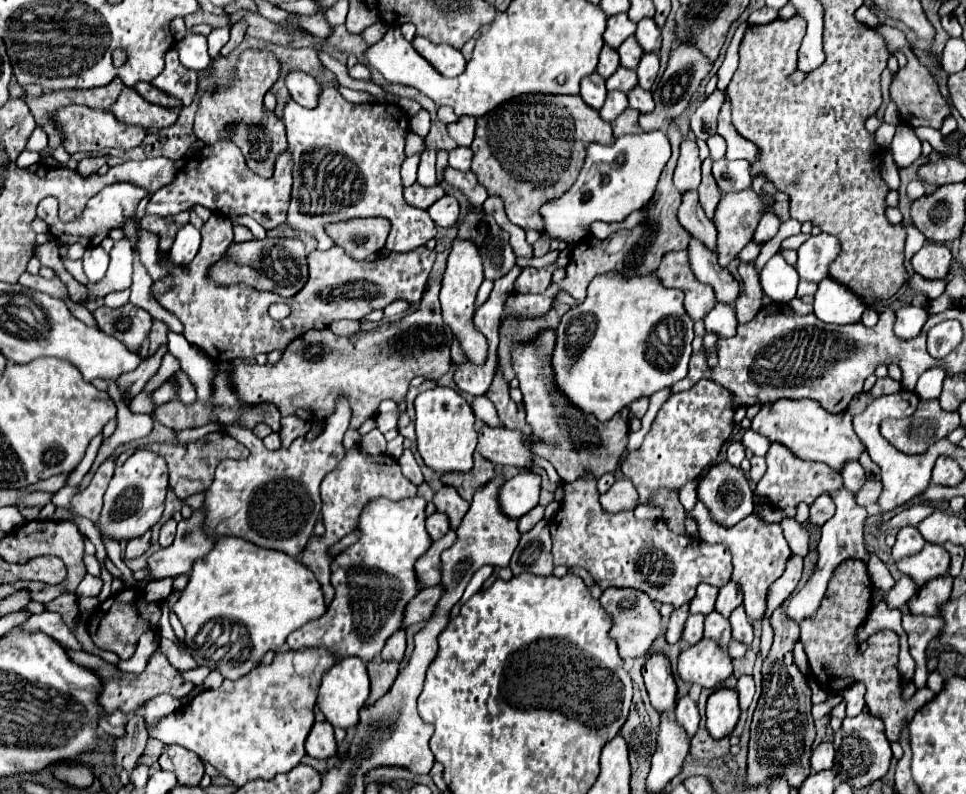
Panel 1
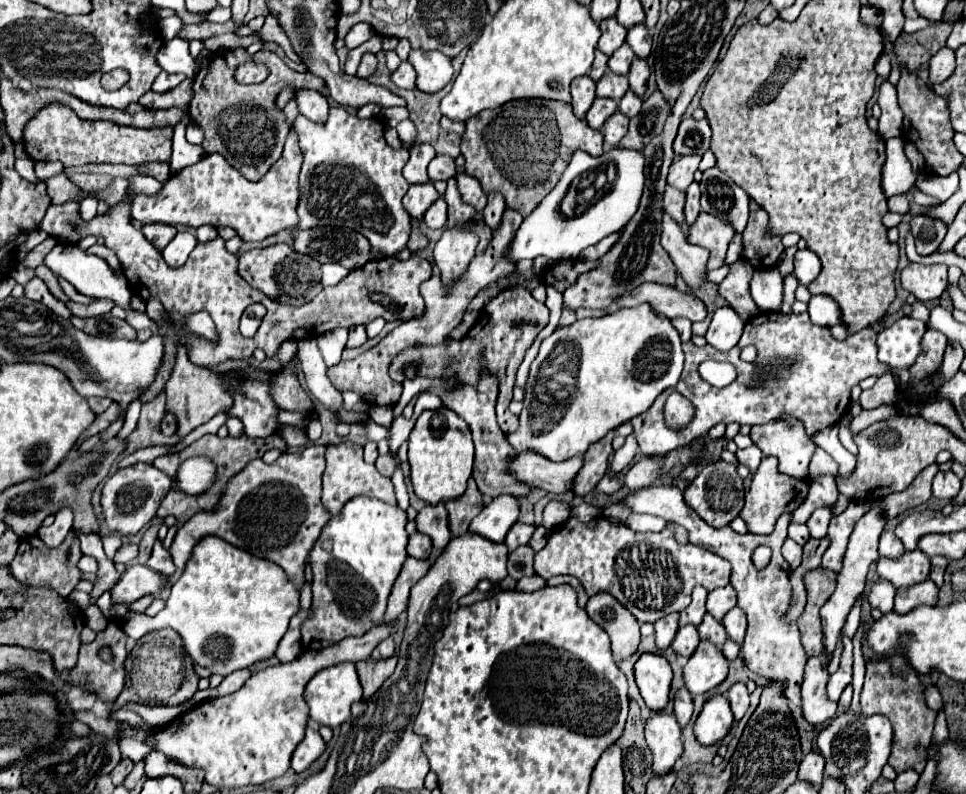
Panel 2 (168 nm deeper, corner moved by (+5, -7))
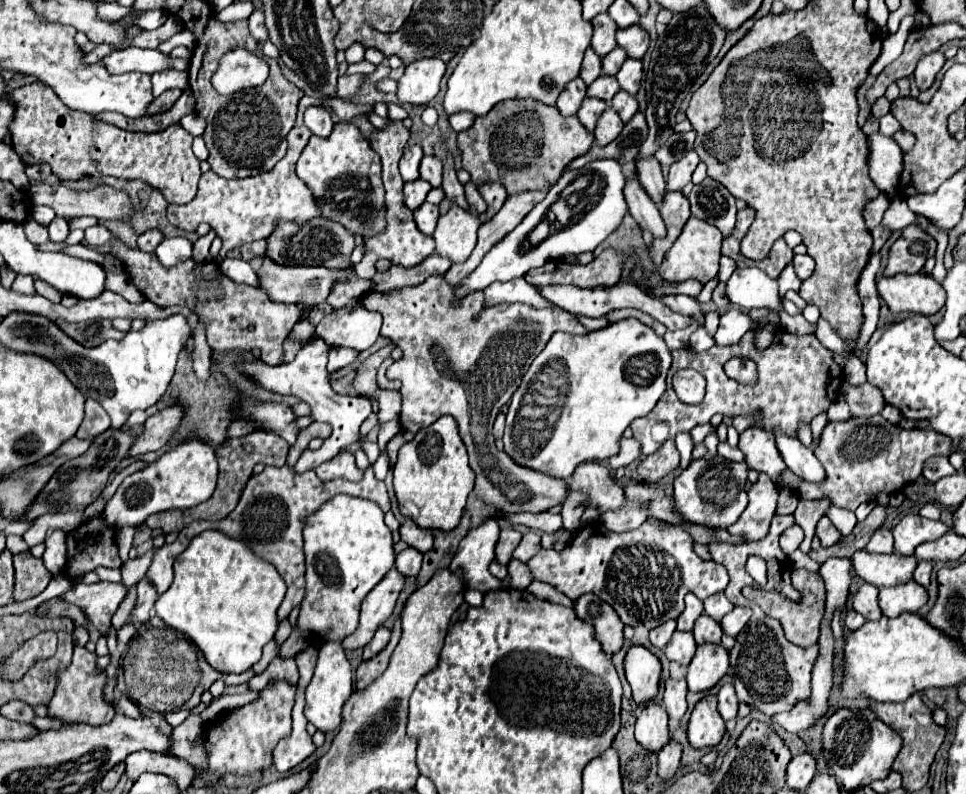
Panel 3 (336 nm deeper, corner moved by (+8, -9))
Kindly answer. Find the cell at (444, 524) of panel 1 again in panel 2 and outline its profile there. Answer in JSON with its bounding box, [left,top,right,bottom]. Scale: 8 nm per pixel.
[407,532,431,560]

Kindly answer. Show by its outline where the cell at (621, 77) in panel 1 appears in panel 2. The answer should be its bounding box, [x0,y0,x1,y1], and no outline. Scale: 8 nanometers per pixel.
[597,72,629,102]

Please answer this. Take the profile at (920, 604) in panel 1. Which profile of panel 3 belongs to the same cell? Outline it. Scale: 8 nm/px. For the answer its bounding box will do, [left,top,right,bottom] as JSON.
[880,582,928,616]

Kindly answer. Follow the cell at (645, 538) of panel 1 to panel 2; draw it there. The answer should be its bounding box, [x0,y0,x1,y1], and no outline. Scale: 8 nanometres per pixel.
[535,518,731,624]

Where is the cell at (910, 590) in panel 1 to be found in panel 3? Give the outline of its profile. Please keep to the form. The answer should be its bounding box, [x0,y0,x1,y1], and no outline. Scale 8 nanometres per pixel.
[852,584,882,620]

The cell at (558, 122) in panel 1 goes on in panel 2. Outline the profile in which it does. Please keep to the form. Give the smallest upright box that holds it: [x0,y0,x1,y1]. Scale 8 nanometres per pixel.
[461,98,603,216]

